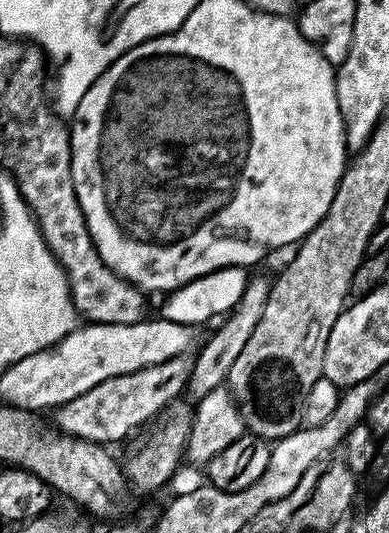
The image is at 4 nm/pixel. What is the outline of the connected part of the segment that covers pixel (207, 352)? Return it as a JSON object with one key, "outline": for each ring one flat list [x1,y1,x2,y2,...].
{"outline":[[252,276,248,280,238,305,226,314,225,320,222,322,224,325,204,343,200,353,194,354,195,366,191,369,191,380,188,381,186,387,186,392,192,393,192,398,198,399,209,395,209,391,224,388,229,375,229,367,233,367,237,355,241,355,241,350,244,349,249,335,253,335,253,327,257,327,257,323,261,319,261,311,265,311,265,303,269,299,270,290,271,281,268,278]]}

